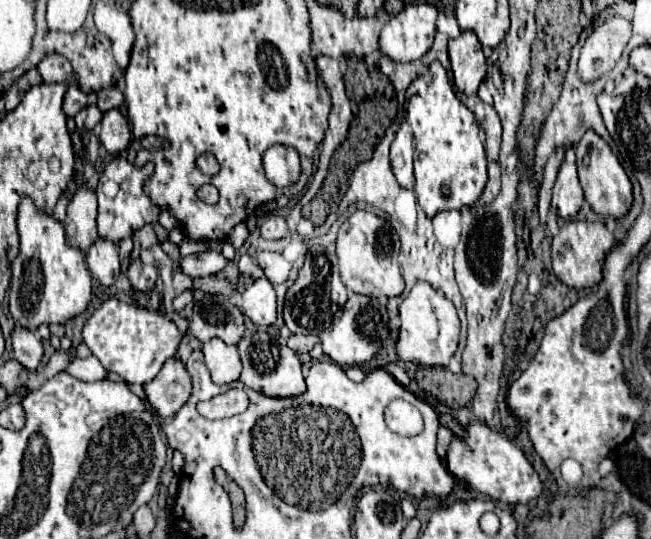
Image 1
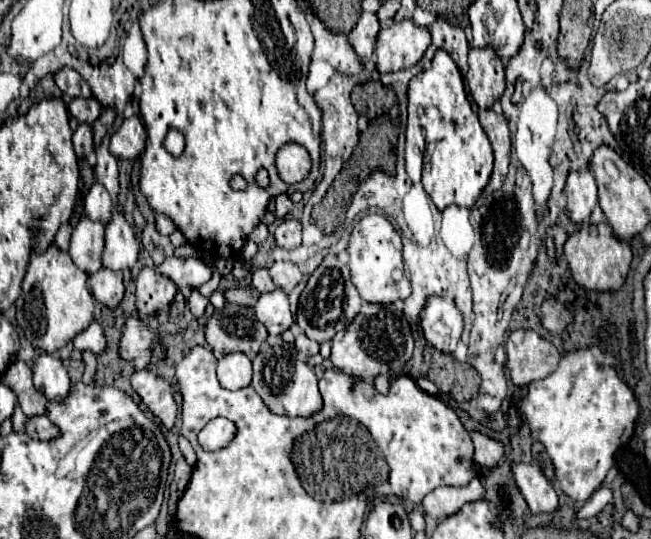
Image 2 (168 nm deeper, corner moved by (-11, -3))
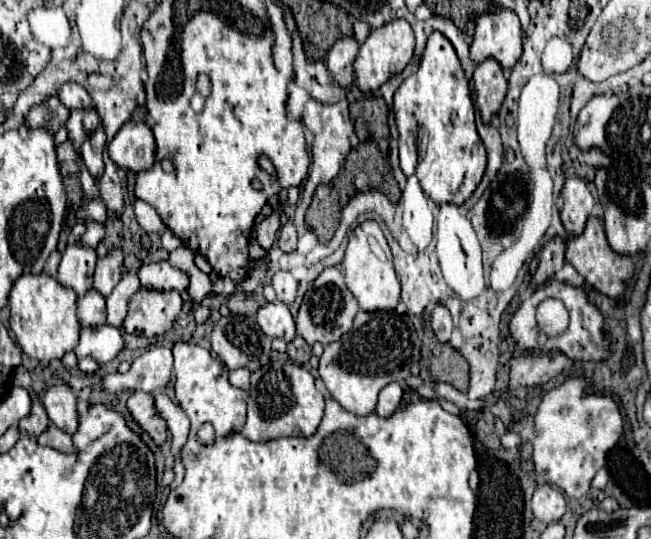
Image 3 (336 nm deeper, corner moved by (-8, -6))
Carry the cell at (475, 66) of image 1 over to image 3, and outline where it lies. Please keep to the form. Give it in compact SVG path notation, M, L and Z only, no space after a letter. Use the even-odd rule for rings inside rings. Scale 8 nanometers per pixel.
M486 58L484 62L476 64L472 80L474 80L476 104L480 108L484 124L488 124L492 114L496 114L502 106L508 82L502 74L502 66L494 58Z

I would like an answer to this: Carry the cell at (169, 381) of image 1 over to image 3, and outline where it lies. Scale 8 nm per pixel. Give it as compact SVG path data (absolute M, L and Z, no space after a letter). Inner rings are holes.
M140 390L132 392L128 400L128 410L132 412L134 420L154 438L156 444L164 444L168 436L168 426L164 418L160 418L160 412L156 410L152 398L154 398L152 394L144 394Z

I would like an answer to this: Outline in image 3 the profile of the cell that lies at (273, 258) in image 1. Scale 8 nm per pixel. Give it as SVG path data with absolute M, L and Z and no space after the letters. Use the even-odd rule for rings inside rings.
M280 270L272 276L272 286L276 290L276 298L286 302L286 304L292 304L294 298L296 298L296 290L298 290L298 280L286 272L286 270Z

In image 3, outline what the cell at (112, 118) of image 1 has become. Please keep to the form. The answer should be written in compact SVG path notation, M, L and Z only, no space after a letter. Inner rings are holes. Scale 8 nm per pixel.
M126 122L108 144L110 158L132 172L148 170L154 164L154 136L144 122Z

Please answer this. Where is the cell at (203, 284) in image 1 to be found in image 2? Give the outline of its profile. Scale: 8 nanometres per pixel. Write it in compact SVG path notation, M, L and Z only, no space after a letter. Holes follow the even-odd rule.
M236 286L225 291L224 297L227 303L235 303L235 305L255 305L257 301L257 293L253 293L247 287Z

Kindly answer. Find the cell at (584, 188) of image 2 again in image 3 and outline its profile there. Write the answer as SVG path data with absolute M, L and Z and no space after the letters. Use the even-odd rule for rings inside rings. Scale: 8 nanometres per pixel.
M566 178L562 186L562 224L570 234L582 234L586 218L590 216L596 200L592 198L586 182L582 178Z

